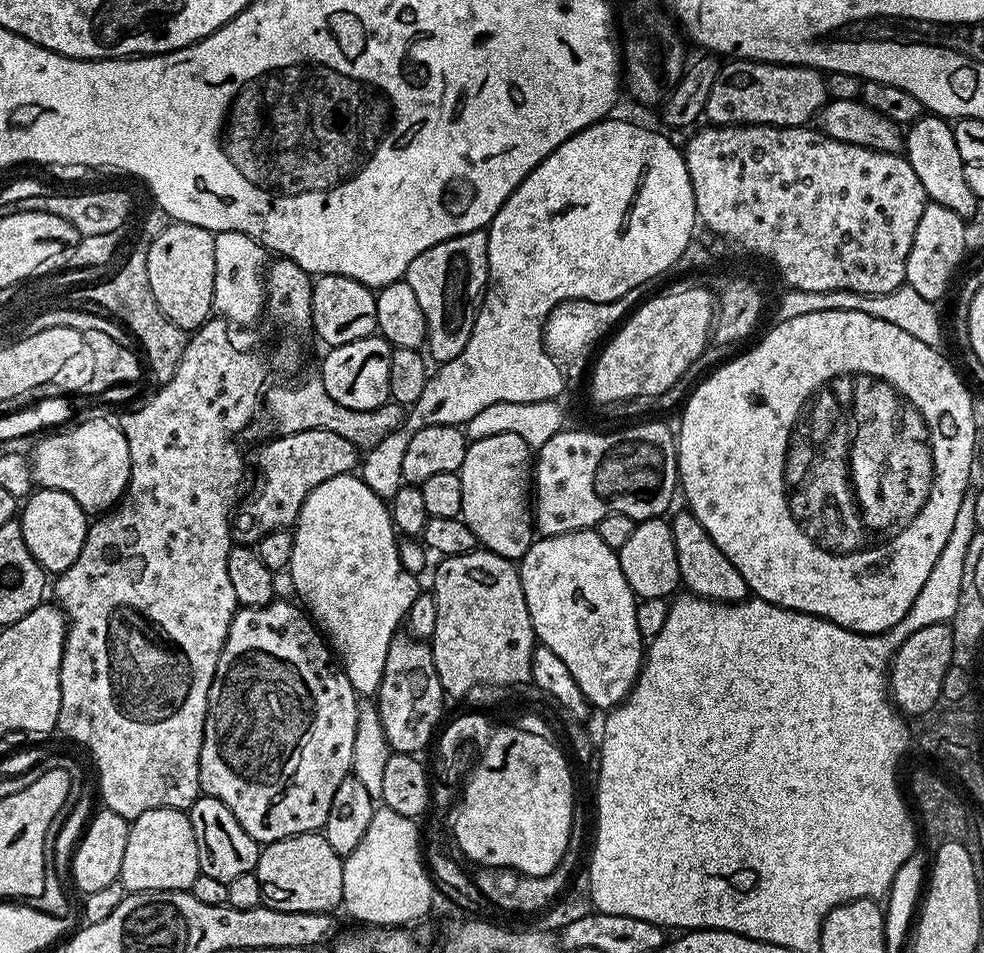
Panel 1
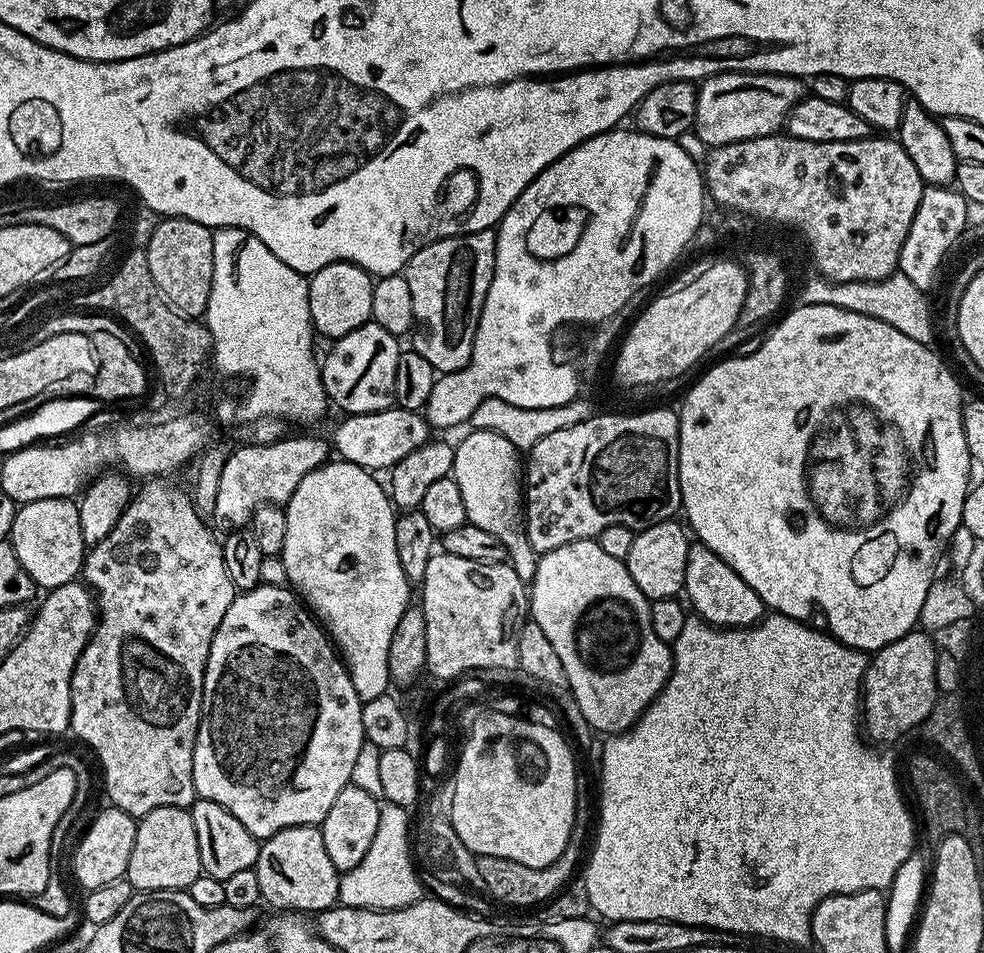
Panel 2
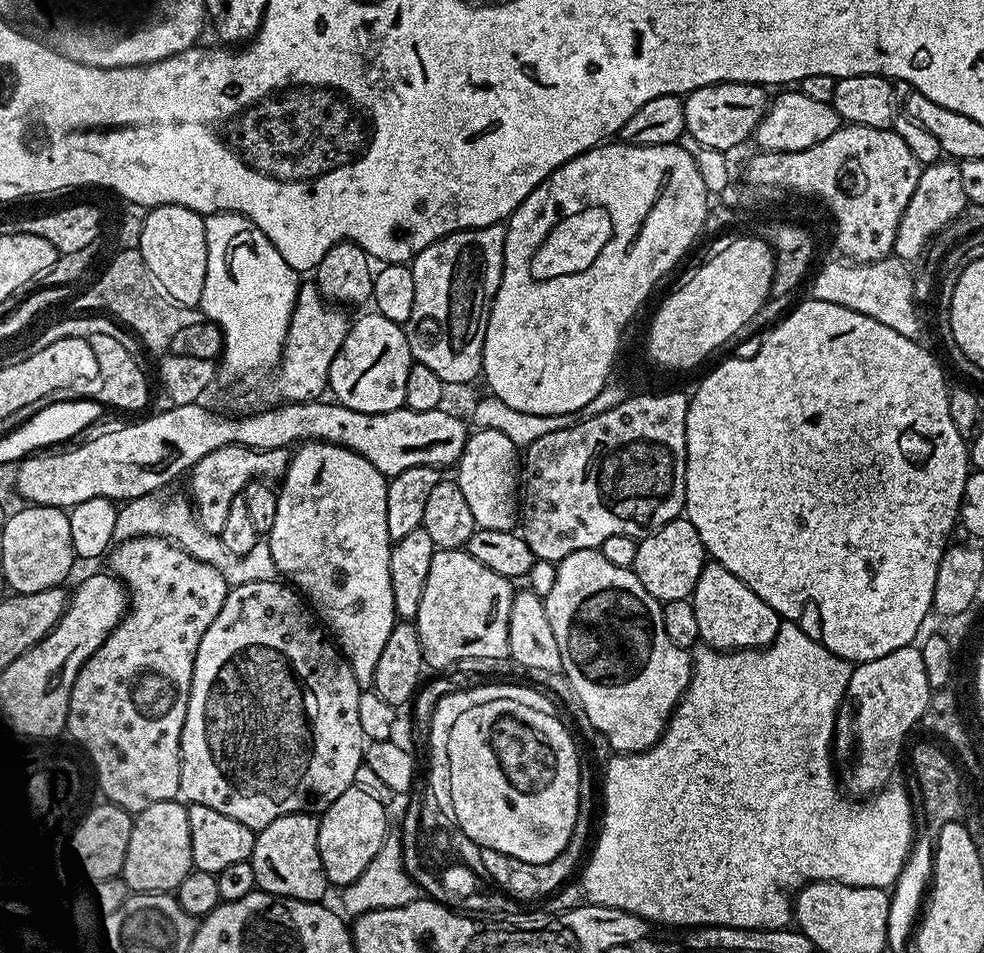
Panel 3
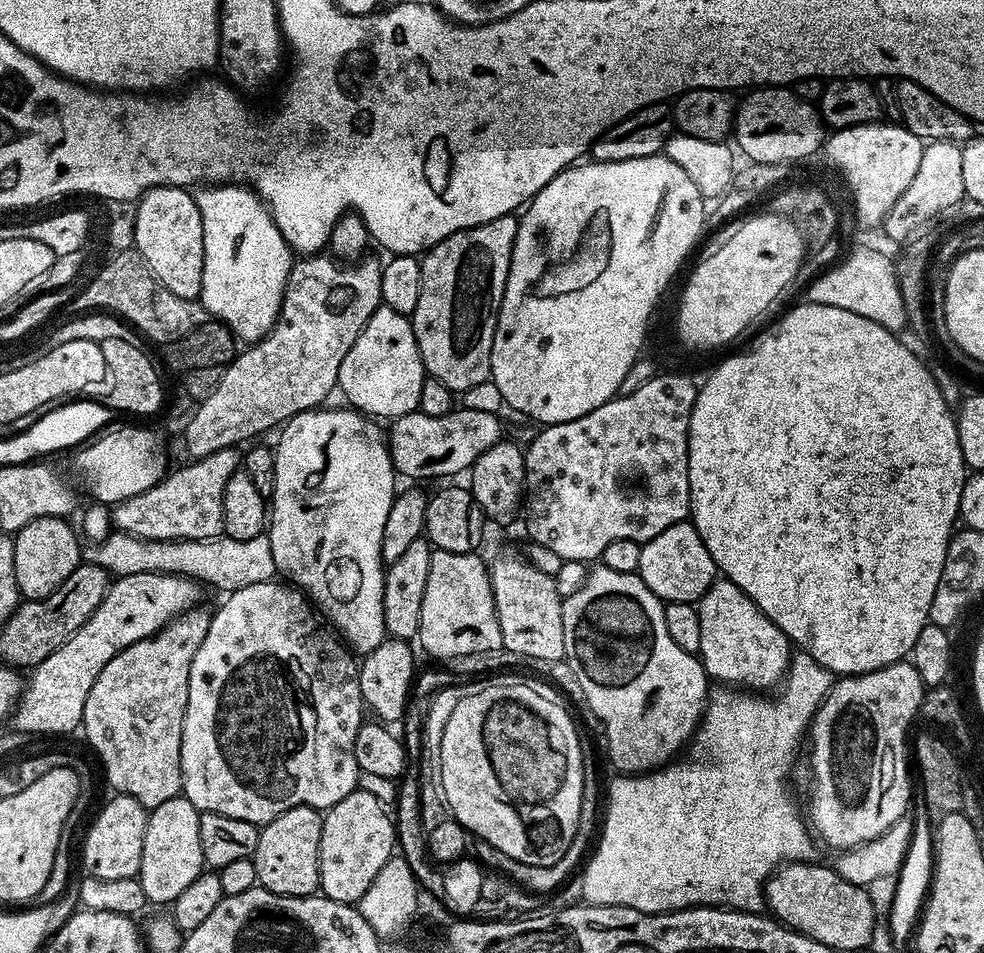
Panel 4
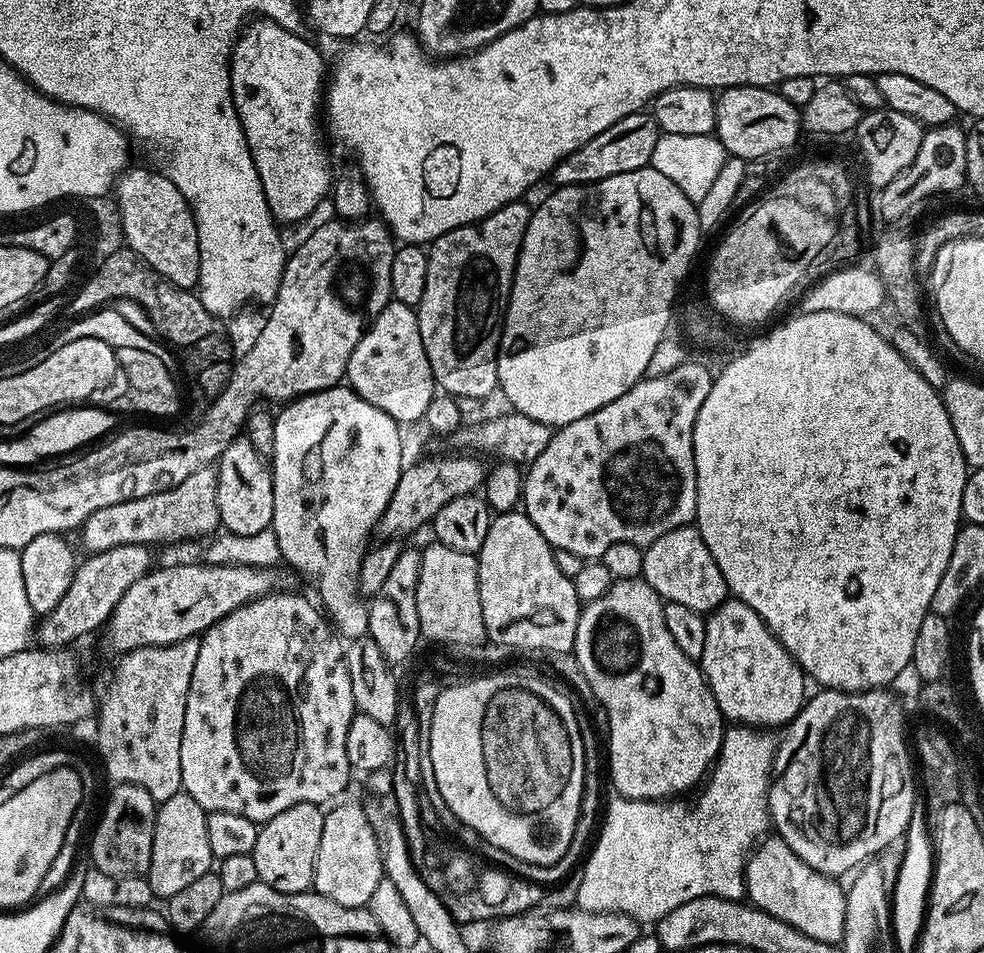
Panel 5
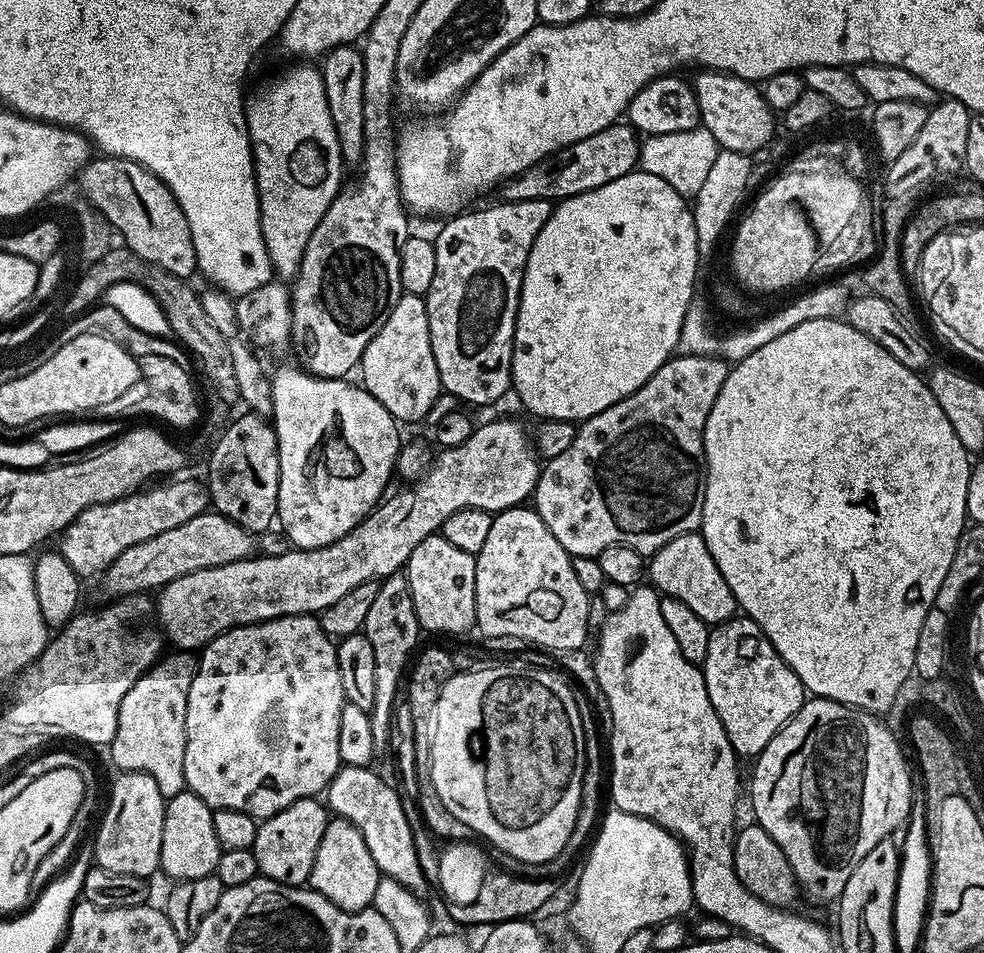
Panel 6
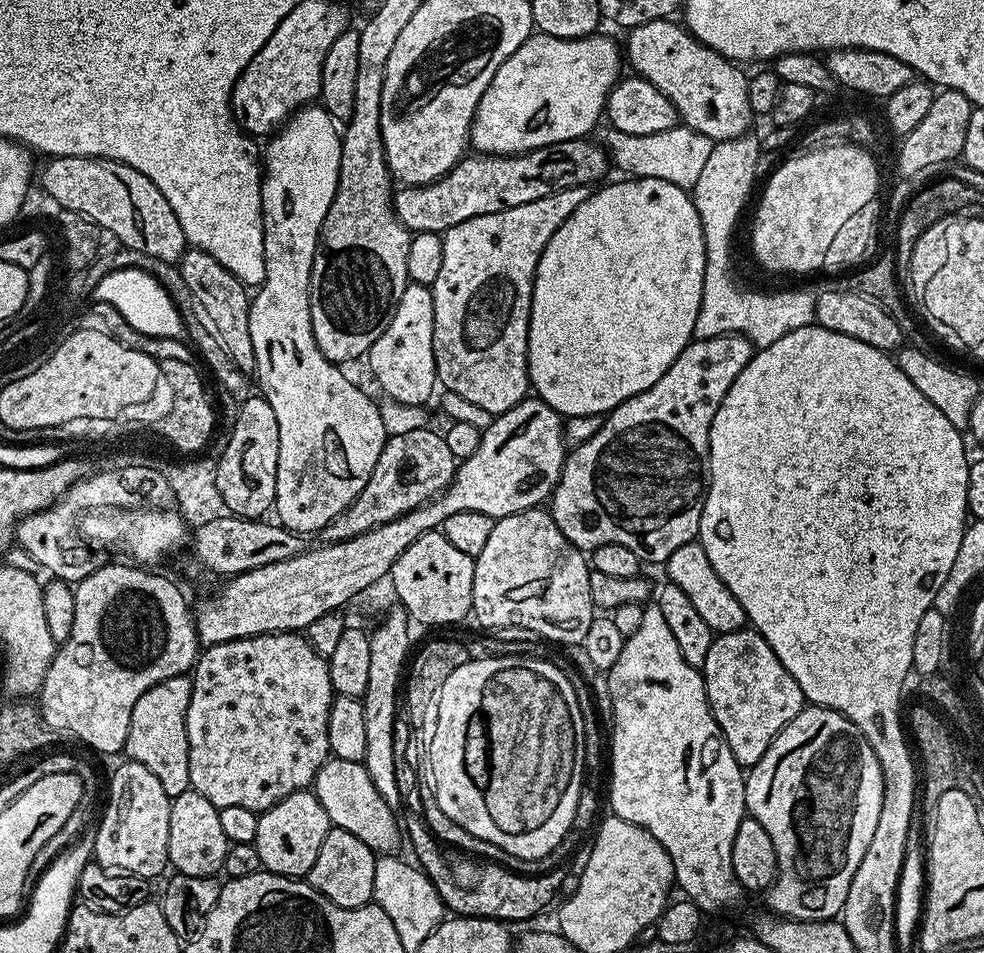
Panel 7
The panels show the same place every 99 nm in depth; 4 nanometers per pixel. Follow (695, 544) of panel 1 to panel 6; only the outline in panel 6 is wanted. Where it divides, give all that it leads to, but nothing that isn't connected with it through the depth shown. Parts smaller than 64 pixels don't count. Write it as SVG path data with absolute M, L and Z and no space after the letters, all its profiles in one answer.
M737 614L710 631L710 646L702 665L706 694L730 738L737 757L755 758L806 699L804 683L774 650L764 631L749 616Z

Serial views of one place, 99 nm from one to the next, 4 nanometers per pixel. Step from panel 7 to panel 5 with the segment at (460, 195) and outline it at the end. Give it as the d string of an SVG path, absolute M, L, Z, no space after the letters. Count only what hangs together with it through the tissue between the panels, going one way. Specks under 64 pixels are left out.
M641 110L622 118L622 122L614 122L602 134L590 138L586 146L578 146L574 154L562 158L550 173L553 185L565 184L597 184L602 178L614 178L614 174L626 174L630 170L647 168L652 163L652 155L660 138L658 122L652 117L651 111Z

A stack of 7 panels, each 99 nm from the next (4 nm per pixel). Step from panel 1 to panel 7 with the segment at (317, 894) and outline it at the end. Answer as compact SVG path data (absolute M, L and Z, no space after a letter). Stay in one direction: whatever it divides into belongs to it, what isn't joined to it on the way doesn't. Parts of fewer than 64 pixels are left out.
M305 790L290 794L273 808L259 813L259 818L255 848L261 865L277 876L307 877L330 827L326 810L322 810L322 802L318 802L316 793Z

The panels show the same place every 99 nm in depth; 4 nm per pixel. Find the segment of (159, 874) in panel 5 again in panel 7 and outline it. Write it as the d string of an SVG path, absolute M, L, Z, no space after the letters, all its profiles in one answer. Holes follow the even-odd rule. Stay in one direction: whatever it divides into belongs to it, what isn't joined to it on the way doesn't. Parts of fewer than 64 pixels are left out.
M191 790L171 797L168 863L179 874L216 876L224 867L229 842L222 831L220 809ZM176 867L176 868L175 868Z

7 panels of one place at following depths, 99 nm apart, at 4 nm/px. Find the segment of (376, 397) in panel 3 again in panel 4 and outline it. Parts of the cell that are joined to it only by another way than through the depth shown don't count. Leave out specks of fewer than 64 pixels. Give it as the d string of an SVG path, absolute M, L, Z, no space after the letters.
M381 306L374 310L362 334L358 334L358 342L350 346L350 354L342 358L342 370L338 370L336 383L355 411L369 418L395 418L419 409L425 379L411 319L398 314L398 310Z

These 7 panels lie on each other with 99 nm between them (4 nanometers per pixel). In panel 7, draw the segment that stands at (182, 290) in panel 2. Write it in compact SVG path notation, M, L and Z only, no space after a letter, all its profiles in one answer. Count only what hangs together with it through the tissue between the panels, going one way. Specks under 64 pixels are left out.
M58 156L47 163L44 173L41 176L39 173L39 187L54 198L61 209L76 211L107 235L109 232L117 236L123 247L150 254L150 258L158 258L164 266L175 265L189 247L182 222L178 222L162 190L158 190L146 174L117 160L101 160L99 156Z

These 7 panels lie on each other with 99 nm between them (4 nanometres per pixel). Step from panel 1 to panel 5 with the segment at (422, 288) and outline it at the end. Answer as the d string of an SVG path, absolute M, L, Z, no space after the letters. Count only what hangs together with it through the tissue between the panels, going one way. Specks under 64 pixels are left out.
M524 202L507 204L475 224L458 226L432 241L427 249L426 290L422 290L422 302L416 305L418 334L422 334L422 346L430 362L432 378L443 391L461 401L480 400L498 388L498 350L500 335L504 329L504 312L516 273L520 247L526 234L533 209Z

